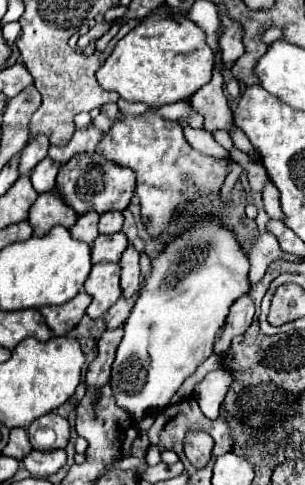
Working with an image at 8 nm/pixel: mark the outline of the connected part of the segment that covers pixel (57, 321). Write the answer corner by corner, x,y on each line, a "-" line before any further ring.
79,291
69,303
61,307
41,307
39,311
45,317
53,335
59,337
59,335
67,335
81,321
89,303
91,303
91,295
87,295
85,291

